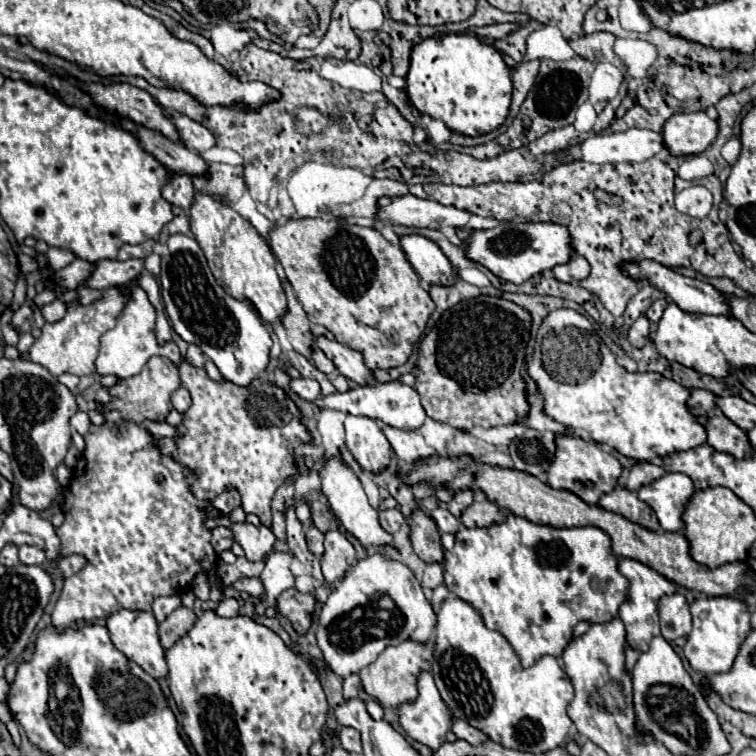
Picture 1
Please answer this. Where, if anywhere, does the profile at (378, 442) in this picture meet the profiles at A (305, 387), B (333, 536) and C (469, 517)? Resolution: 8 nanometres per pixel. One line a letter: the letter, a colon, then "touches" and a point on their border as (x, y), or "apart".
A: apart
B: apart
C: apart

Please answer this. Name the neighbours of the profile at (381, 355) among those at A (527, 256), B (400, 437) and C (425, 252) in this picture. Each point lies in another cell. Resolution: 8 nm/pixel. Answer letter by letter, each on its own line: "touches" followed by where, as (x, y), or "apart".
A: apart
B: apart
C: touches (411, 265)

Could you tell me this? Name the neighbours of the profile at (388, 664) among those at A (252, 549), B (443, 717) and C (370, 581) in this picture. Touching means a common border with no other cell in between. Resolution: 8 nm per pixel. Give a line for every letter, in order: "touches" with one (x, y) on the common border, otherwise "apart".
A: apart
B: touches (415, 687)
C: touches (392, 645)

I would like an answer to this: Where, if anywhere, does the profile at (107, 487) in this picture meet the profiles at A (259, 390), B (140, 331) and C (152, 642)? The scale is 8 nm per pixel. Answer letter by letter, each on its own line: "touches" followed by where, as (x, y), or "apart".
A: touches (192, 479)
B: touches (147, 362)
C: touches (129, 609)

